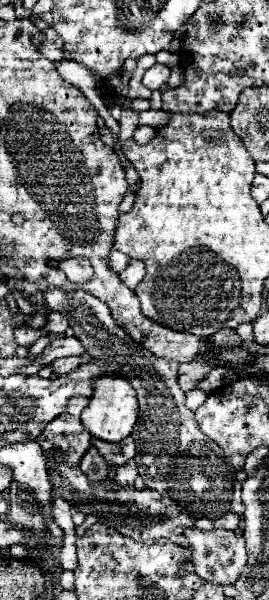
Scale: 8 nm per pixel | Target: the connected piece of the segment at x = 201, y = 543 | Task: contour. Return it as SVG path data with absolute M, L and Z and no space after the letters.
M184 528L182 536L188 542L188 548L192 552L192 562L196 566L196 574L202 576L208 582L214 584L232 584L242 574L242 568L246 564L246 548L244 538L230 530L198 530L198 528Z

